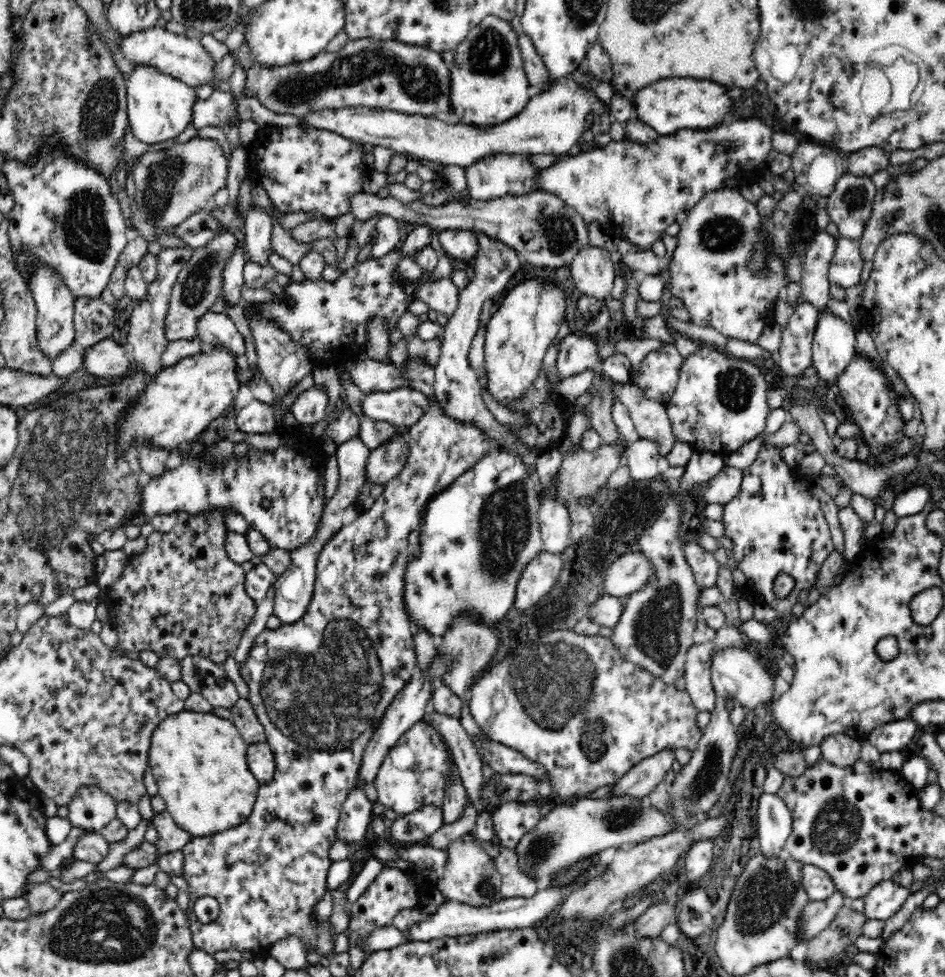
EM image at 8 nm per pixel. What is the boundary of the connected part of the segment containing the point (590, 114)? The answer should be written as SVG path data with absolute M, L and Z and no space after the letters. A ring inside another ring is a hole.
M575 78L566 80L566 82L562 83L560 81L554 82L554 84L550 85L547 89L542 90L541 93L533 96L526 103L526 108L522 110L522 112L518 113L518 116L511 117L510 120L506 120L506 122L493 125L493 126L478 126L474 127L472 125L462 125L462 124L446 124L446 122L440 122L440 120L436 120L435 118L424 117L423 115L408 115L403 114L402 112L390 111L387 109L378 109L378 108L367 108L367 107L357 107L357 108L342 108L334 111L323 111L318 112L308 117L302 119L302 121L306 121L306 123L310 124L311 129L313 128L322 128L323 130L336 132L345 138L352 139L354 141L360 142L362 144L372 144L375 146L380 146L383 148L391 149L394 154L408 155L413 156L418 161L429 163L433 166L437 166L439 164L442 165L454 165L460 166L462 168L466 166L470 166L470 164L476 164L478 160L482 160L482 158L486 158L486 156L492 156L493 154L500 154L500 152L506 152L510 155L518 155L518 156L528 156L528 155L557 155L562 156L568 154L569 150L578 142L581 142L582 135L584 132L587 132L590 128L590 124L593 122L592 119L594 116L598 115L603 117L606 113L609 112L609 107L606 102L602 101L598 95L590 88L586 87L586 85L582 85L582 83L578 82Z

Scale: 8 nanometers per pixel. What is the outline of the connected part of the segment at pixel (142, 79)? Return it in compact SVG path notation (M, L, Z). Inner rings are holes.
M136 66L126 85L128 123L136 139L150 146L159 147L171 142L178 142L185 137L185 126L192 122L193 102L194 99L197 99L192 86L147 66Z

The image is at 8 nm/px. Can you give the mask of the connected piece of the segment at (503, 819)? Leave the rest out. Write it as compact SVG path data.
M506 802L491 810L497 842L514 848L525 832L537 825L541 813L534 804Z

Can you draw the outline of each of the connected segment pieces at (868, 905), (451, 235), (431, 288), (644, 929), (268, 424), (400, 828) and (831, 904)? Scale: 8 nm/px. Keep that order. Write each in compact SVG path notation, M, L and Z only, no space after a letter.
M892 880L875 884L864 896L865 920L885 921L894 916L909 894L908 887L904 888Z
M441 230L438 232L438 242L446 256L452 257L459 263L472 260L478 250L478 245L470 231Z
M441 279L435 283L422 282L416 290L416 298L426 302L429 308L444 314L449 319L458 310L459 290L451 279Z
M666 903L649 905L635 920L637 938L657 938L662 929L675 920L675 906Z
M256 399L237 410L236 423L241 432L248 434L268 434L276 430L272 407Z
M429 804L394 821L390 826L390 841L400 844L426 842L443 824L444 807Z
M839 892L831 894L821 901L808 901L801 910L797 926L797 938L802 944L808 944L820 932L828 928L839 908L847 902Z

